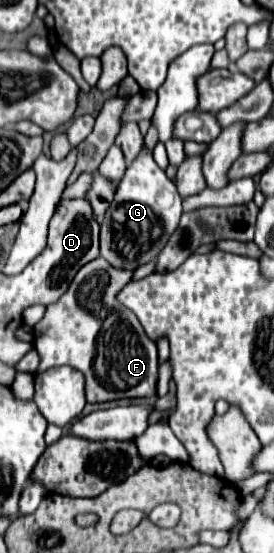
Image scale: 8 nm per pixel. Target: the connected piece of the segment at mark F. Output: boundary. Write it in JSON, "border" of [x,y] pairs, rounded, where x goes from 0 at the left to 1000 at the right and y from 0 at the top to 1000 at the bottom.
{"border":[[[376,465],[288,486],[245,530],[230,530],[201,552],[172,552],[157,577],[120,591],[120,624],[150,642],[135,675],[208,660],[288,667],[318,689],[318,729],[573,714],[573,624],[536,609],[493,566],[427,544],[434,523],[449,523],[478,501],[485,490],[420,486],[391,479]]]}

